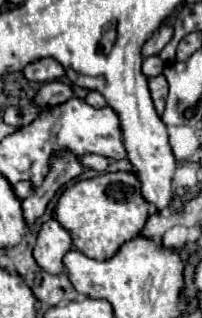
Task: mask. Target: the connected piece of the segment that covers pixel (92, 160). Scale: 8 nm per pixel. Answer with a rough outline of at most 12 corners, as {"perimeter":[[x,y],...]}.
{"perimeter":[[86,154],[82,164],[86,168],[104,170],[110,158],[100,154]]}

